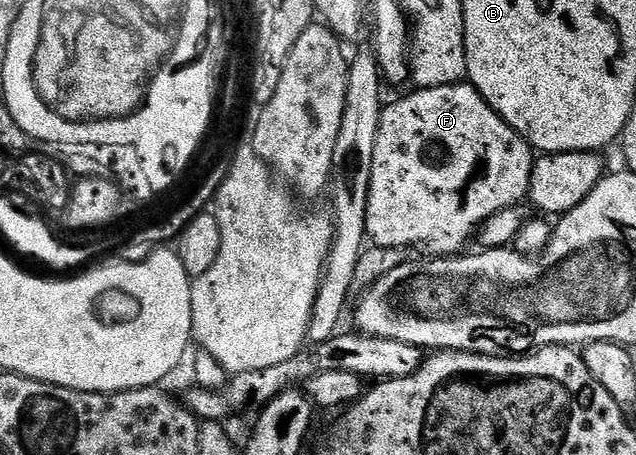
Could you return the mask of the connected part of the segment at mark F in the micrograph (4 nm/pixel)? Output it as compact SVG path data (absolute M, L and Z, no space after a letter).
M467 81L441 87L421 87L413 92L413 95L408 95L405 99L396 99L393 103L391 100L380 115L378 141L374 141L374 173L370 177L370 197L366 209L368 239L378 247L412 247L424 251L426 249L428 251L425 252L436 257L458 255L467 248L464 246L471 239L473 242L474 236L490 217L511 207L521 206L528 199L534 148L484 100L482 93L478 93L478 89Z

